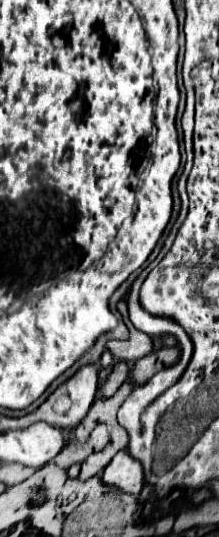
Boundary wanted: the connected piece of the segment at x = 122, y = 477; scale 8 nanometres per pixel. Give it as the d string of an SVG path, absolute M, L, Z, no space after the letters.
M119 450L103 470L103 482L121 488L123 492L139 494L145 486L143 466L127 450Z

